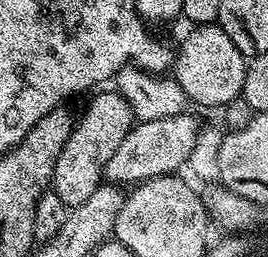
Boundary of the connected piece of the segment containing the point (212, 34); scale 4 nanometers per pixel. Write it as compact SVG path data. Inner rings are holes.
M218 23L200 24L190 30L192 32L180 42L179 48L177 44L173 65L173 79L179 83L181 90L185 90L187 99L192 105L204 104L207 108L222 109L224 104L242 97L247 60L243 52L237 50L237 46L233 46L233 38L229 38L229 34L225 34L225 30L220 28Z

